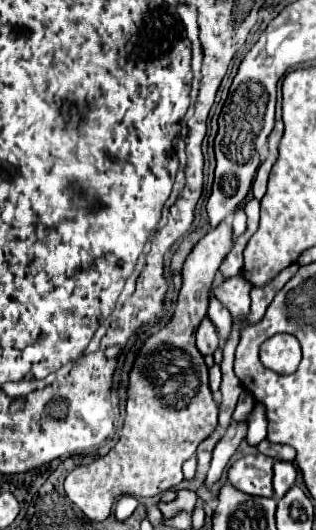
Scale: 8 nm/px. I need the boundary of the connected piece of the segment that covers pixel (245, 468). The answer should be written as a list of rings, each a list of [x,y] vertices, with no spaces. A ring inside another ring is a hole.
[[[265,454],[243,456],[231,464],[227,472],[227,482],[251,496],[273,496],[273,458]]]

